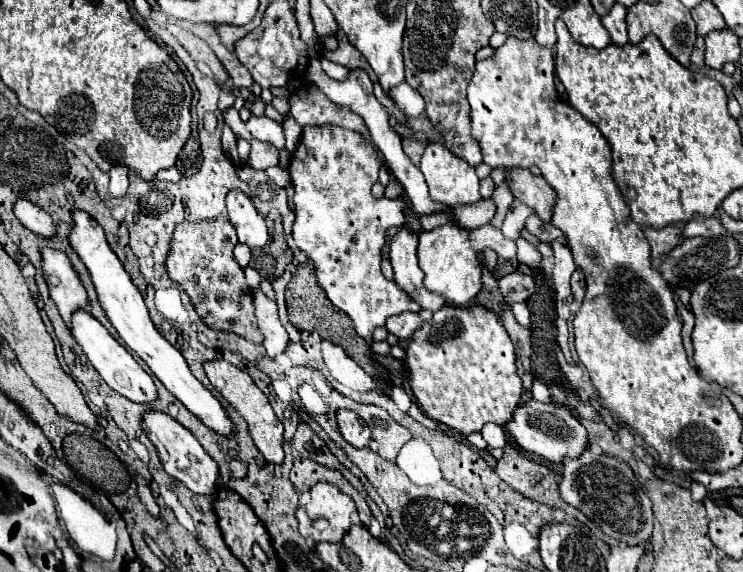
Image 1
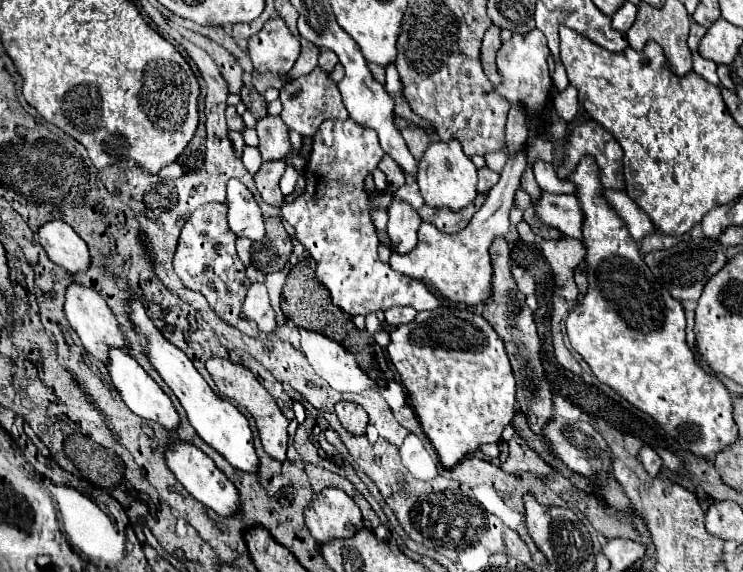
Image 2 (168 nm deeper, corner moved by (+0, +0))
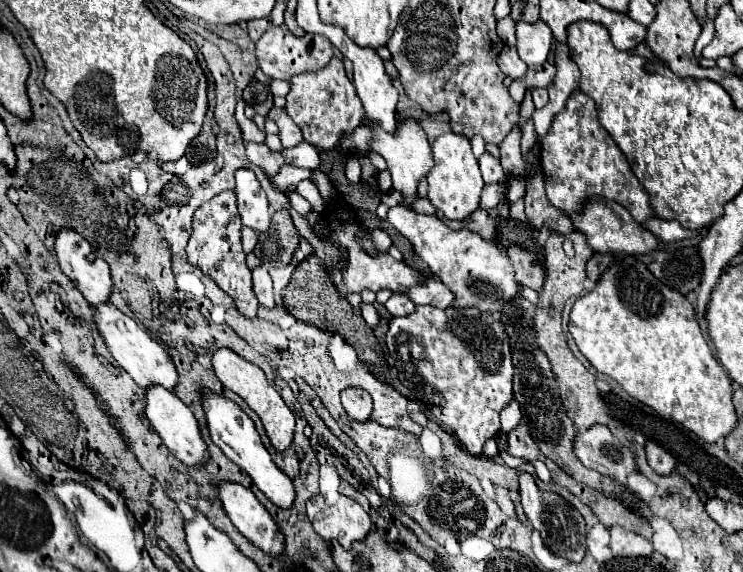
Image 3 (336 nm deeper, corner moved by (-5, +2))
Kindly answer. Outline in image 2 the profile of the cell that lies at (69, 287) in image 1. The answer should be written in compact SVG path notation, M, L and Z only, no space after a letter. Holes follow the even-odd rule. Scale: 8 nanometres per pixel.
M70 283L66 287L66 303L64 303L64 315L70 323L70 327L78 333L82 345L86 351L90 351L96 359L106 359L106 353L110 347L124 347L124 333L120 331L112 311L108 309L106 301L102 299L100 293L96 293L94 289L88 289L84 285L78 283Z

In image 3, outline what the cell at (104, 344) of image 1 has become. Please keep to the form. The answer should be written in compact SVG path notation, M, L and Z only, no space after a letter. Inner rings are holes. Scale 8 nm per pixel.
M149 387L145 391L145 399L147 399L147 419L153 425L153 429L157 431L157 435L161 437L161 441L167 445L167 449L187 467L201 467L205 463L205 455L207 455L207 445L203 443L201 431L199 431L199 423L195 419L195 415L191 413L191 409L171 391L167 391L165 387Z

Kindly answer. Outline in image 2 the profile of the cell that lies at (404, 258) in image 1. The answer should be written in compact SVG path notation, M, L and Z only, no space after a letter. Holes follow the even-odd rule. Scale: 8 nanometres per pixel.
M392 201L388 215L390 215L388 237L392 241L390 245L392 253L398 253L398 255L410 253L414 249L414 243L418 241L418 227L422 219L404 201Z

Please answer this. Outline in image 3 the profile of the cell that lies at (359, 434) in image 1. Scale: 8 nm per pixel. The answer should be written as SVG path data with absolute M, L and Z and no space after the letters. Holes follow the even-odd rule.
M355 387L343 389L341 391L341 403L343 403L347 415L351 419L357 419L357 421L367 421L371 411L373 411L371 395L363 389L355 389Z

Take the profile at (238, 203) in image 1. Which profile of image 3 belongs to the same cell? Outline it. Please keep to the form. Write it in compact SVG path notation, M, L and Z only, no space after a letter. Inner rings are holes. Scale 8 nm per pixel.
M239 169L235 173L237 185L237 201L239 201L239 215L243 225L251 227L253 231L267 231L271 215L267 209L267 197L261 189L255 173L251 169Z

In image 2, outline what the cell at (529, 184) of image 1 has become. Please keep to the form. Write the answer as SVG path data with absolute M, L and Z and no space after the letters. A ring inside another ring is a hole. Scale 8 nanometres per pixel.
M542 191L542 195L534 201L534 215L544 225L554 227L568 237L582 239L582 211L576 195L554 195Z

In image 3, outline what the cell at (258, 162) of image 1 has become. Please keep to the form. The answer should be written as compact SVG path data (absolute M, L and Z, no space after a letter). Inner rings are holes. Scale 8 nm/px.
M273 107L269 111L269 119L273 119L279 125L279 137L283 141L283 147L295 147L303 141L301 129L291 121L291 117L281 107Z

